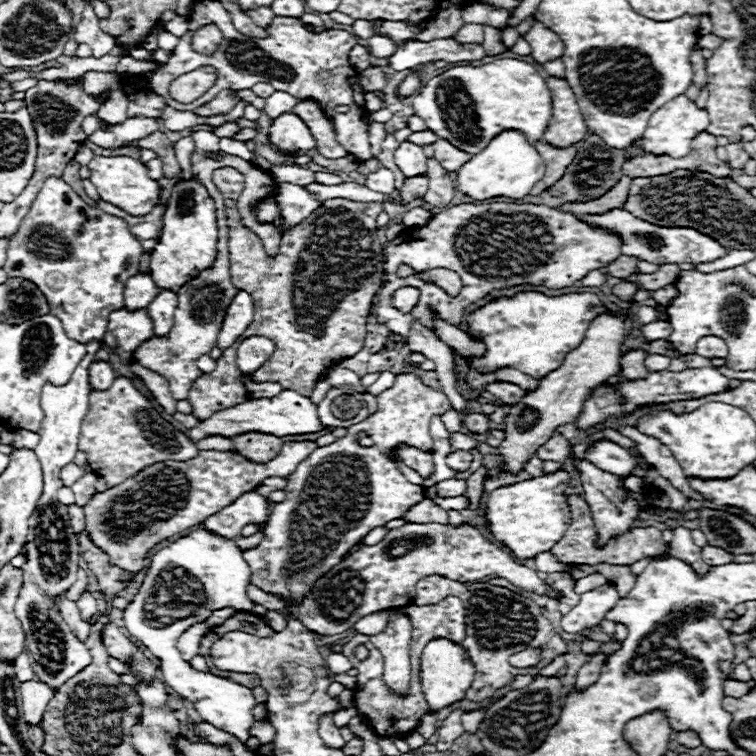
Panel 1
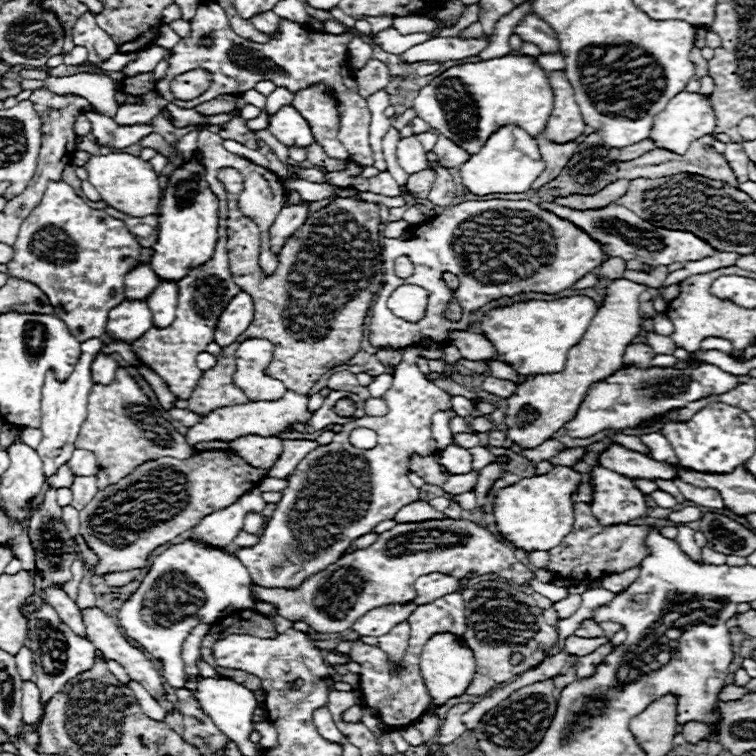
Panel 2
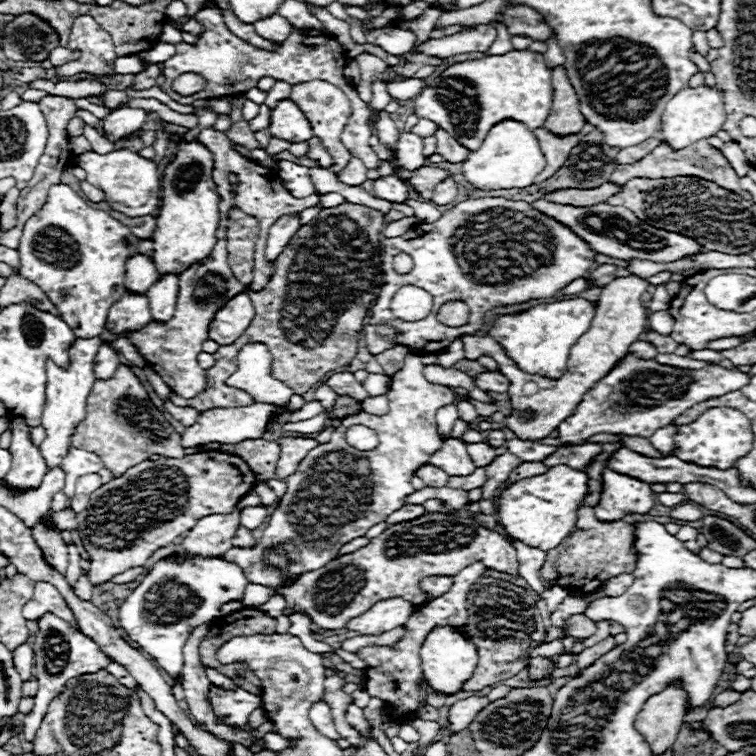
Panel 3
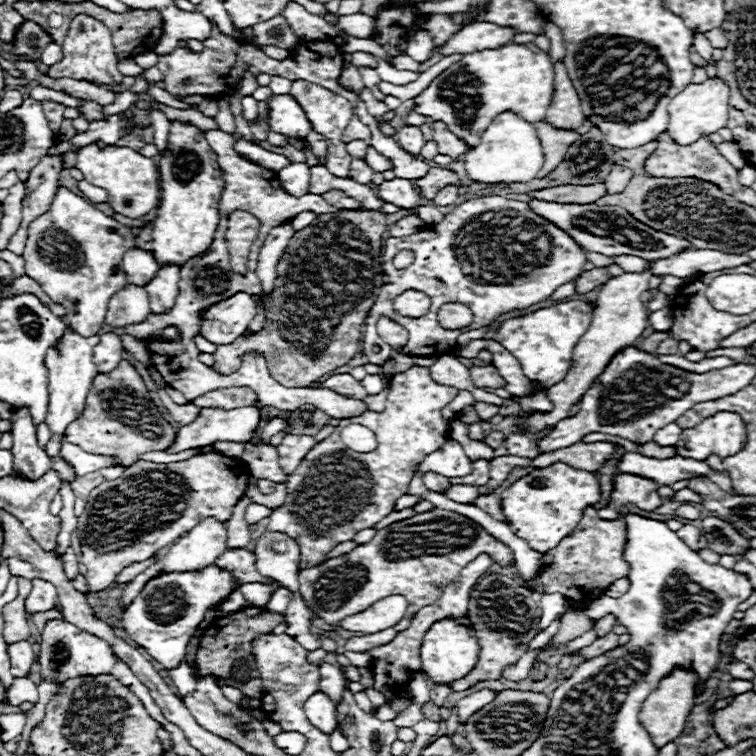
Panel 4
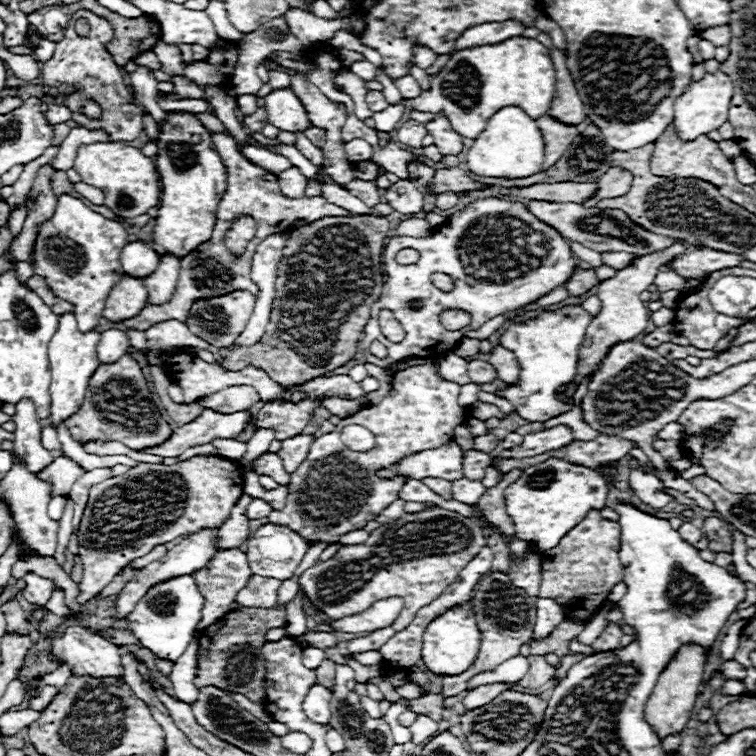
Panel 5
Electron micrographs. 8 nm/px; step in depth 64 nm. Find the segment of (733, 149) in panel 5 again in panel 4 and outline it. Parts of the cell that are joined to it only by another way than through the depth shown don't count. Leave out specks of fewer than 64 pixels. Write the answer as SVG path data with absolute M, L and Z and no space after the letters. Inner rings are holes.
M722 142L722 144L718 144L718 150L736 170L742 170L746 166L746 158L736 142Z

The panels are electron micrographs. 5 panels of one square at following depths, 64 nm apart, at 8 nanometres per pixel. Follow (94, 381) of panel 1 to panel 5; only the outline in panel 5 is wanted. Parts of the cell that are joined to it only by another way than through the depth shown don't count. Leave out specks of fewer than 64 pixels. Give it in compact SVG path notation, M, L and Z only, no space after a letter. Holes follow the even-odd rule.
M106 330L102 332L102 338L98 342L98 360L100 364L112 364L118 358L122 358L128 352L130 344L128 344L128 336L122 330Z

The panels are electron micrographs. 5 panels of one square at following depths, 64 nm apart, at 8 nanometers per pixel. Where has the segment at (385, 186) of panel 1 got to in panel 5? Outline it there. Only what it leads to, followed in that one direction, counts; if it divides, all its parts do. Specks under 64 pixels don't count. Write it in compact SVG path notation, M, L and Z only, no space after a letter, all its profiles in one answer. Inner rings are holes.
M398 180L396 184L384 190L384 198L400 214L416 214L416 212L424 211L424 204L435 204L435 197L429 195L425 187L415 180Z

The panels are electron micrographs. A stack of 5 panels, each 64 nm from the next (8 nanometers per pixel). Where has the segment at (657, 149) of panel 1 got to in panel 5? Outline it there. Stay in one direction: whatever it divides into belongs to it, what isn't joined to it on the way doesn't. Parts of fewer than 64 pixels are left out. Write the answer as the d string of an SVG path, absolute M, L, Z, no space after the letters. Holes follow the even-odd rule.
M720 70L714 74L706 74L704 80L700 82L692 82L686 88L686 92L674 100L674 120L672 122L676 126L678 136L682 140L694 140L700 134L718 130L728 120L728 106L732 100L732 92L734 92L734 84L730 76L726 76Z

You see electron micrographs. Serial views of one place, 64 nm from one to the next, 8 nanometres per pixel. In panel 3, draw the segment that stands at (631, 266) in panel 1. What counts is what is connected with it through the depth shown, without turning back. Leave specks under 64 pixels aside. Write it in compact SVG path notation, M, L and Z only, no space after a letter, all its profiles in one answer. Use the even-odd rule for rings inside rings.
M602 264L602 266L598 266L596 270L592 270L586 278L590 280L590 284L606 286L610 280L614 280L614 278L616 278L616 270L618 270L618 266L616 266L616 264Z

